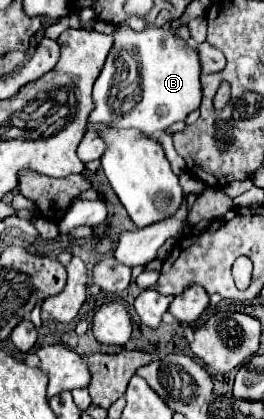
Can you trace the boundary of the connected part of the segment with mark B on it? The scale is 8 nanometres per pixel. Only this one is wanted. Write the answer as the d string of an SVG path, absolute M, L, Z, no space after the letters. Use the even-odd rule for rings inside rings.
M127 22L115 24L113 30L113 48L105 60L105 66L95 82L93 88L93 100L95 110L89 116L89 128L83 136L77 156L83 160L83 164L97 160L103 154L103 140L95 136L95 124L107 122L115 128L135 128L141 132L147 132L149 136L157 136L173 122L185 120L187 114L199 108L201 104L201 64L197 46L185 42L177 32L165 26L145 26L141 32L133 30ZM119 48L135 48L135 56L139 56L139 68L143 68L143 100L127 112L127 116L119 116L119 112L111 112L111 104L107 104L107 88L111 88L111 76L115 76L115 56L119 56Z

